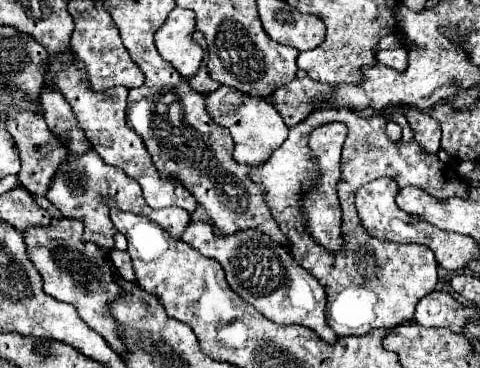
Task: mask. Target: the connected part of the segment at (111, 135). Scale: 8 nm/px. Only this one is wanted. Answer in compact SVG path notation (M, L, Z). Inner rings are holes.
M72 56L72 66L68 66L68 74L58 74L56 78L52 78L56 82L56 88L64 94L66 102L72 106L80 126L84 128L84 134L88 136L88 142L92 142L94 150L102 156L104 162L122 168L128 176L132 176L144 192L144 200L150 208L166 208L166 206L180 206L188 212L194 212L196 208L196 200L192 198L192 194L180 186L178 182L170 180L170 178L160 178L148 150L144 148L144 142L140 140L140 136L130 130L126 126L126 96L128 96L128 88L118 86L118 88L110 88L104 92L92 92L86 78L84 78L84 70L80 70L80 62L76 62L76 58Z

